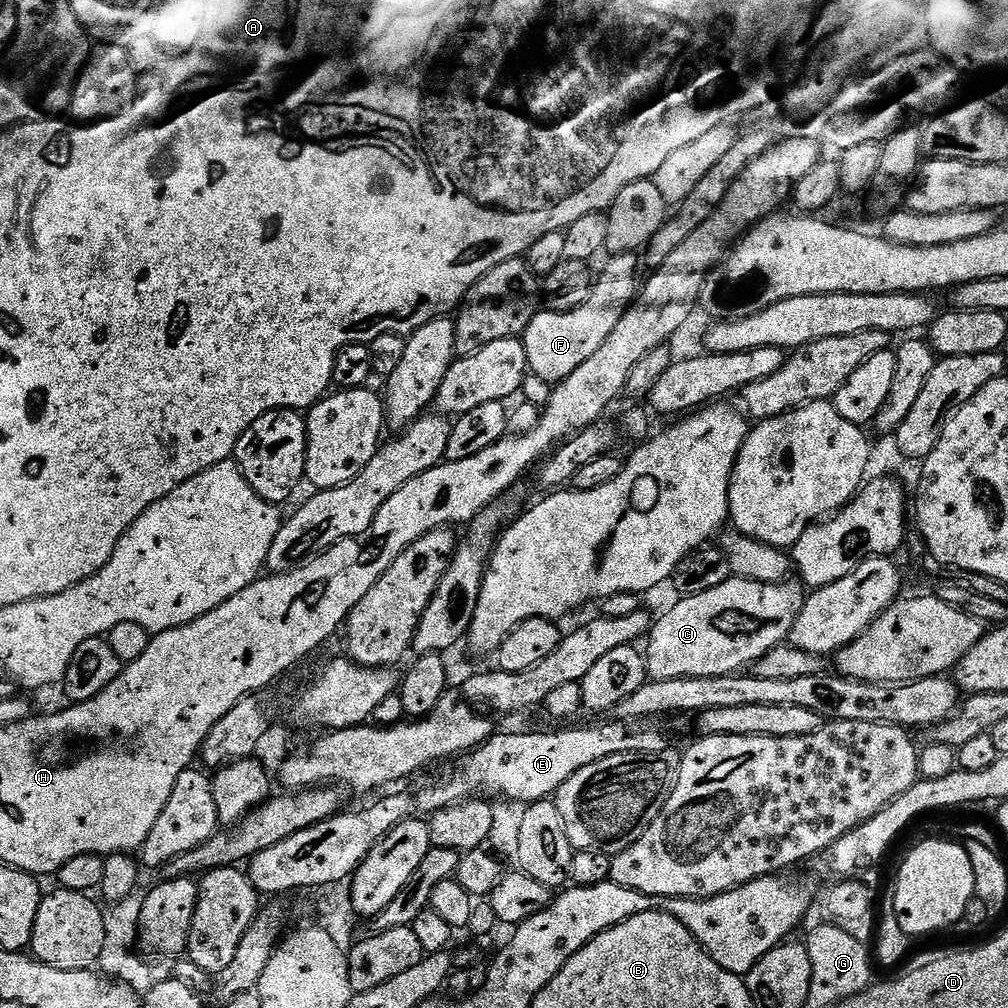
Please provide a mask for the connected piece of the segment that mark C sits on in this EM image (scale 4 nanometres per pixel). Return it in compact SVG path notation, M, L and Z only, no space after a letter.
M733 578L722 582L722 586L714 586L714 590L706 590L706 594L686 596L677 599L676 605L653 623L651 632L646 637L648 652L646 663L648 675L653 680L666 678L710 678L711 676L730 676L740 674L747 666L755 665L774 646L785 643L802 610L806 592L799 583L781 582L779 584L763 584L753 580Z

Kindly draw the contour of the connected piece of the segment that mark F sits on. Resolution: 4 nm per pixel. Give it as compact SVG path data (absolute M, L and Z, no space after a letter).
M616 254L611 259L605 266L604 273L595 277L592 292L582 306L569 312L537 311L536 317L529 322L522 334L531 375L545 380L548 386L574 374L574 370L578 370L586 358L601 348L606 338L610 338L614 326L618 326L618 318L626 314L638 295L636 271L639 270L641 261L632 254Z

